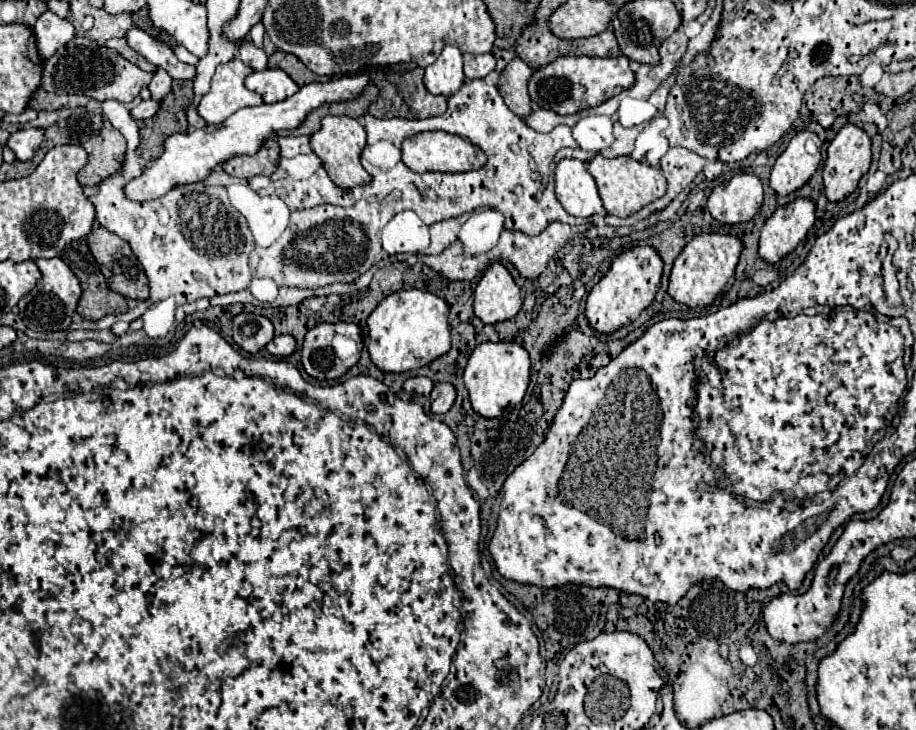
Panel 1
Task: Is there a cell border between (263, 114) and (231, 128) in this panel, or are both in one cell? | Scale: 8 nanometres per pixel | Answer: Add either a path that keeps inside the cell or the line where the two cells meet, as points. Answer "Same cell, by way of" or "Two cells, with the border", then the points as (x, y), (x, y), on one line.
Same cell, by way of (251, 125)

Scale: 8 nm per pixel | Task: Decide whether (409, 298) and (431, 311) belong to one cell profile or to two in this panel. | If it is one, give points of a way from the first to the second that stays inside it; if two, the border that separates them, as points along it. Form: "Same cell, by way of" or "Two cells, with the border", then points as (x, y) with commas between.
Same cell, by way of (423, 303), (430, 314)

